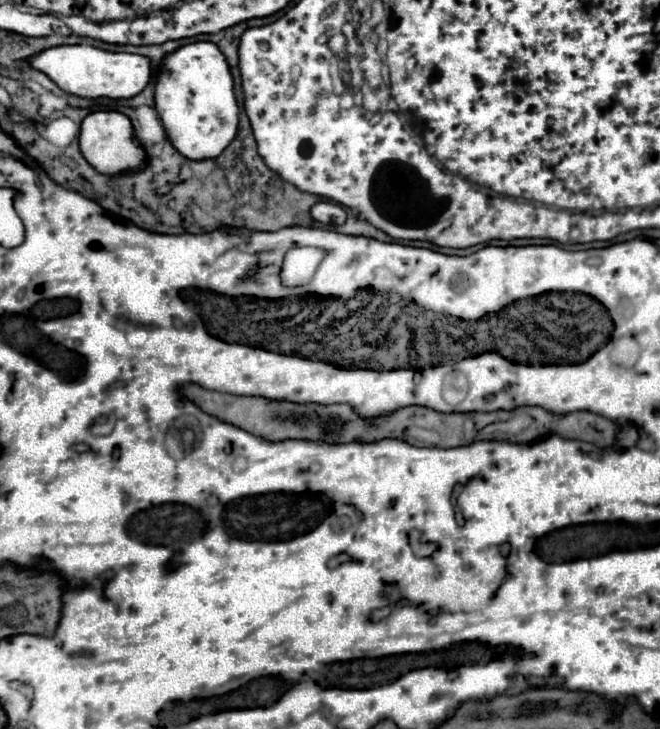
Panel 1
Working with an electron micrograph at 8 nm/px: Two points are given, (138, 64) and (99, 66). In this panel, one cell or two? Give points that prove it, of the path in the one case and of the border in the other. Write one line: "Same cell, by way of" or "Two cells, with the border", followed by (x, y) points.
Same cell, by way of (120, 69)

